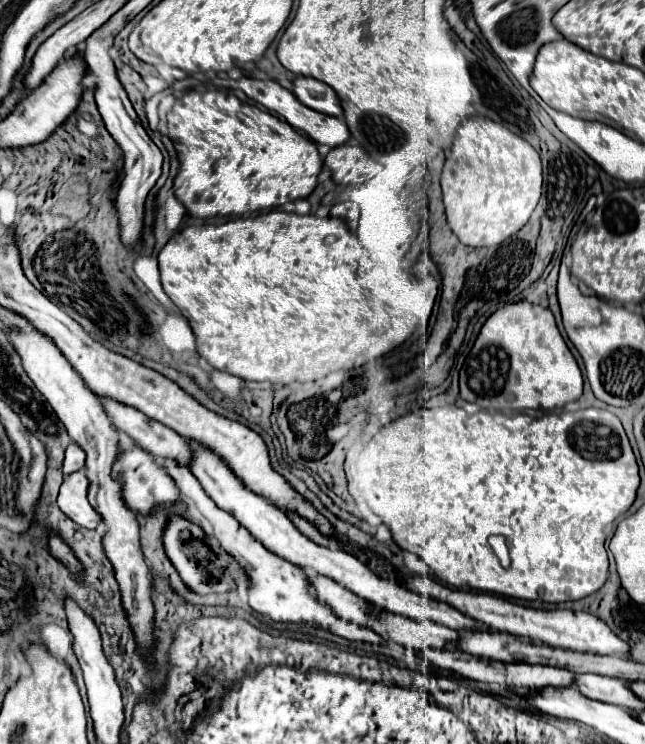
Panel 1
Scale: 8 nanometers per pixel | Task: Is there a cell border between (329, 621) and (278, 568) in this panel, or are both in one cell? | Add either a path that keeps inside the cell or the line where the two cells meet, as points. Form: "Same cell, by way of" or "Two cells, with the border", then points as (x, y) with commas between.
Same cell, by way of (280, 586)

